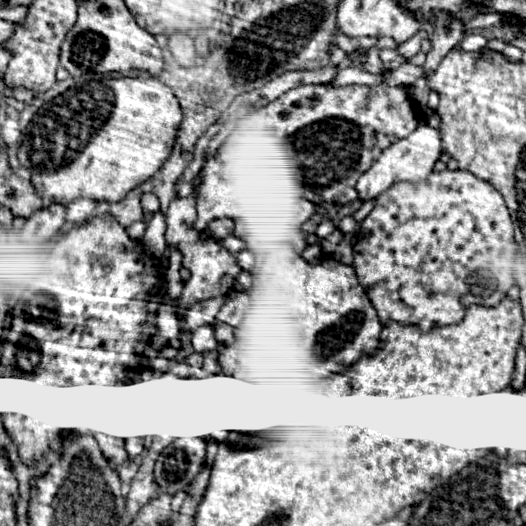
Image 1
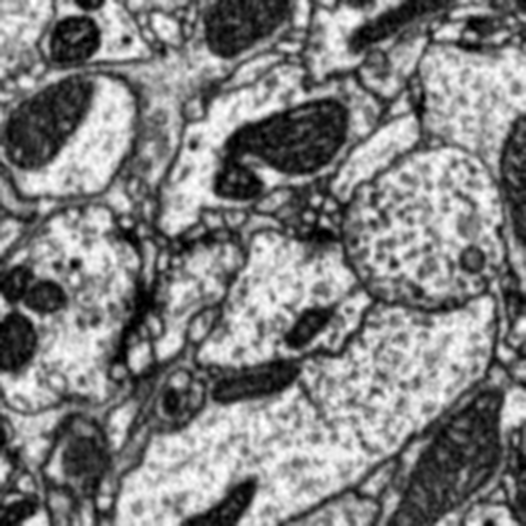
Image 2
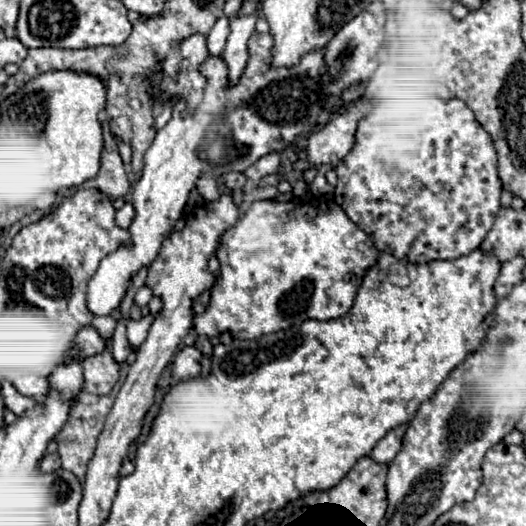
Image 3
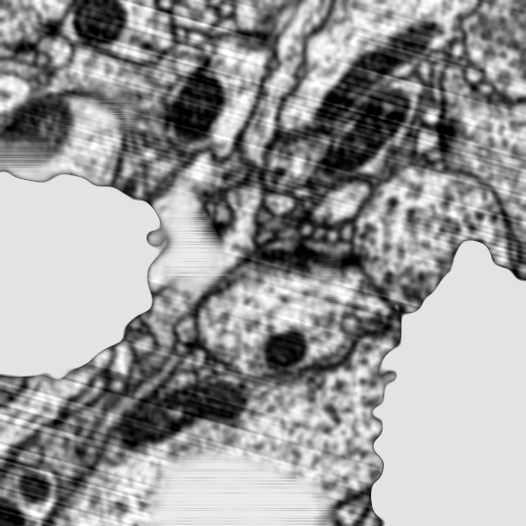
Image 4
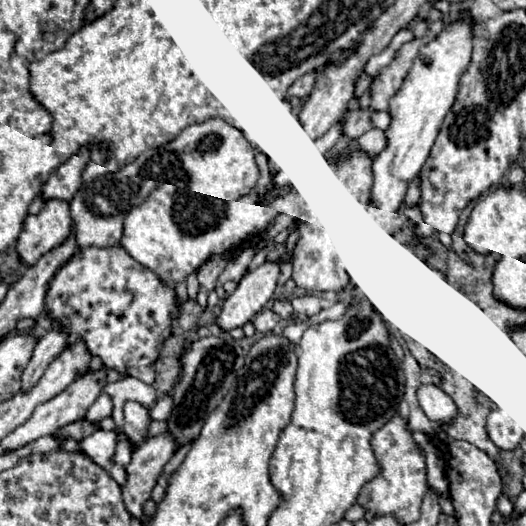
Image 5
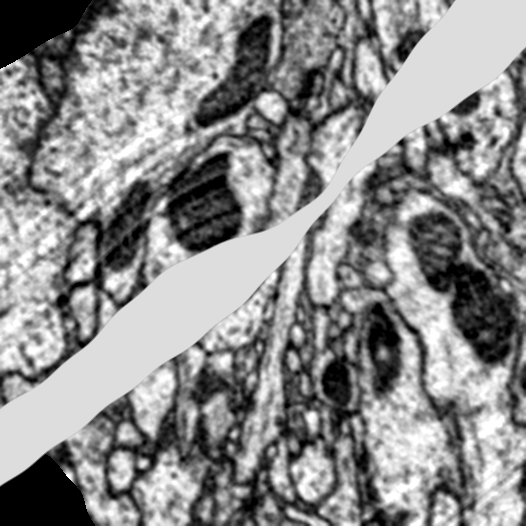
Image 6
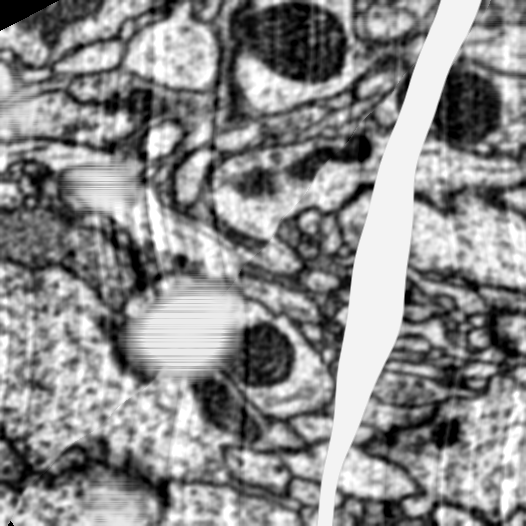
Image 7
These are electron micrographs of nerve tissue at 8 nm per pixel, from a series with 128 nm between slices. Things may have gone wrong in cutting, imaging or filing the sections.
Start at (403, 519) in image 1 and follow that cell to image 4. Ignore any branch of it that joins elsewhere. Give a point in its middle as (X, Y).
(349, 514)

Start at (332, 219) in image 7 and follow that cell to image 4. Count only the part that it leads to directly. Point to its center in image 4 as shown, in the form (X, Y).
(278, 203)

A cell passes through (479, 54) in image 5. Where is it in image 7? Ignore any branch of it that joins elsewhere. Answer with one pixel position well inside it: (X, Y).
(53, 115)

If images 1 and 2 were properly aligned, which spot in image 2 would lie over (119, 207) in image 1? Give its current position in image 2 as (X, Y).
(108, 195)

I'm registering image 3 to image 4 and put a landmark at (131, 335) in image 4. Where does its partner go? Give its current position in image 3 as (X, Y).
(134, 321)

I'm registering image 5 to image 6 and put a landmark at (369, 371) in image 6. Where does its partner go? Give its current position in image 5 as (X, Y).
(249, 371)

